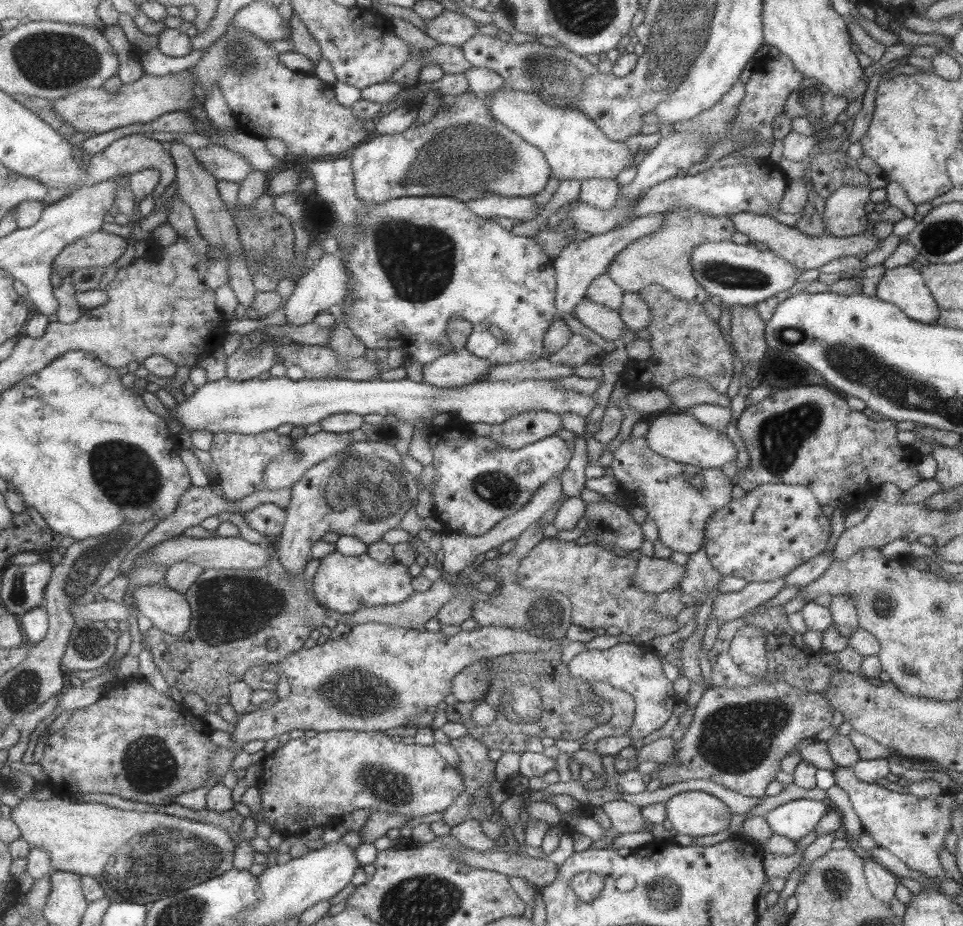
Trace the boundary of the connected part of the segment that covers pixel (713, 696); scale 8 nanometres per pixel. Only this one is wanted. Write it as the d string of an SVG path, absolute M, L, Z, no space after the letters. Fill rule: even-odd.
M763 680L737 688L707 687L694 707L692 720L683 736L679 740L674 740L673 762L659 763L657 775L661 781L661 788L677 782L702 779L742 796L763 797L767 785L775 780L785 754L797 751L796 745L802 738L813 738L820 730L827 728L831 722L832 711L832 706L822 693L799 690L782 680Z

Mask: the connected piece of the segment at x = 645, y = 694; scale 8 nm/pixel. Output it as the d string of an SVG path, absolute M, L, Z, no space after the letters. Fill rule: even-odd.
M620 642L605 650L585 649L568 662L567 670L572 678L589 684L595 681L605 682L633 697L634 714L629 728L624 732L632 740L642 739L653 730L661 728L677 703L672 682L663 675L659 656L639 648L639 644Z

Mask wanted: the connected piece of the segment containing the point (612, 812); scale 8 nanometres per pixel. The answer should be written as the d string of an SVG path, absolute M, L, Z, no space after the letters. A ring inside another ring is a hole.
M619 799L604 803L600 808L603 809L611 822L611 827L618 834L643 832L645 830L640 808L633 804Z

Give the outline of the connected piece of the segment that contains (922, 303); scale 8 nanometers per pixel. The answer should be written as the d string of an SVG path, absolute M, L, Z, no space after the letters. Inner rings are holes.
M908 265L885 270L875 286L874 298L889 302L910 320L923 324L935 324L939 314L919 270Z

